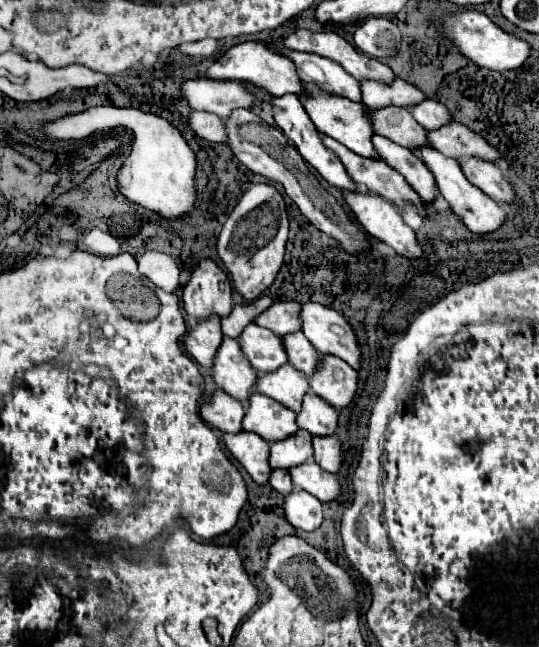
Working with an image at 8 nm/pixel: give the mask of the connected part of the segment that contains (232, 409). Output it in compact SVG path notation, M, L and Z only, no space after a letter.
M216 390L200 406L200 416L210 426L222 432L240 432L242 430L240 422L244 418L244 406L232 396L224 394L222 390Z

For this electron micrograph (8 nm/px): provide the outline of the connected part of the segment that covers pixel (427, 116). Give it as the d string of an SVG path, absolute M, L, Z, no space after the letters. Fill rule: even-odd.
M430 98L422 100L420 104L410 106L408 110L410 110L410 114L414 116L414 120L416 120L420 126L428 128L428 130L432 130L434 126L442 126L442 122L448 122L448 120L450 120L450 114L448 114L446 106L442 106L440 102L434 102L434 100L430 100Z

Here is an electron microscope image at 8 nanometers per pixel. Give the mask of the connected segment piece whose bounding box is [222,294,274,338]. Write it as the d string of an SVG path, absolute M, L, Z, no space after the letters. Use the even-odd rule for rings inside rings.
M262 294L260 298L252 300L252 302L242 302L242 304L236 304L232 308L232 312L228 316L222 318L222 332L224 336L230 336L230 338L238 338L238 334L262 312L266 310L274 300L266 294Z

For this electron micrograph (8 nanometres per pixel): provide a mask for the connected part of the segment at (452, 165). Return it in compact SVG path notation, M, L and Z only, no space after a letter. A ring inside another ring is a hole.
M416 146L416 148L412 148L412 152L430 168L430 172L436 178L436 186L438 186L440 194L446 198L446 202L450 204L452 212L462 218L462 222L466 224L466 228L470 232L474 232L474 234L486 234L486 232L492 232L498 226L502 226L502 222L506 220L504 208L498 206L492 198L488 198L486 194L482 194L482 190L478 190L474 184L470 184L466 180L466 176L462 174L462 170L458 166L458 160L442 156L432 146Z

